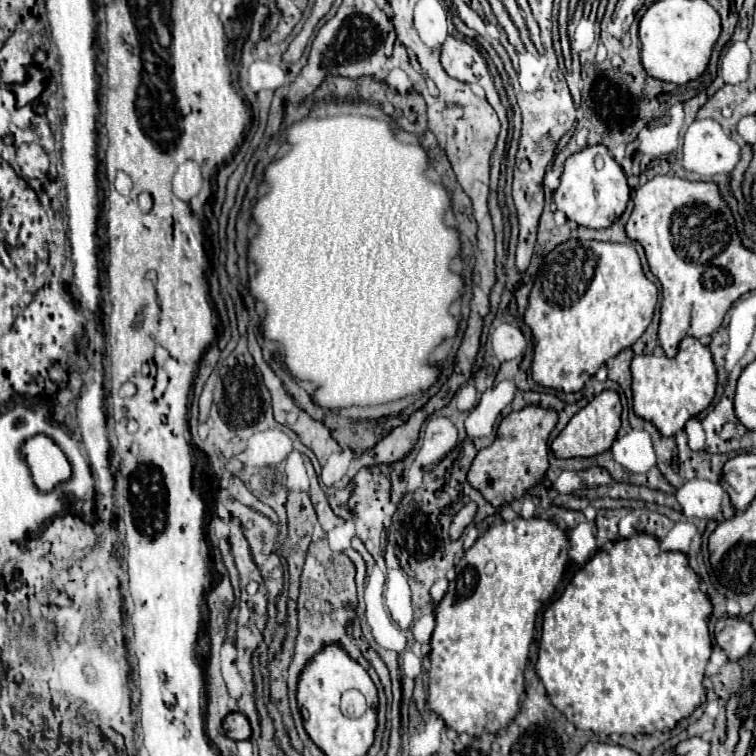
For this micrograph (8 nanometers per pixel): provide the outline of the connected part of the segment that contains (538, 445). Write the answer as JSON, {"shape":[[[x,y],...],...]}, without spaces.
{"shape":[[[529,405],[521,411],[513,411],[503,417],[495,441],[481,449],[471,463],[467,481],[481,491],[481,495],[493,505],[503,507],[515,499],[521,499],[527,489],[537,485],[549,469],[549,433],[557,425],[557,413],[539,405]]]}

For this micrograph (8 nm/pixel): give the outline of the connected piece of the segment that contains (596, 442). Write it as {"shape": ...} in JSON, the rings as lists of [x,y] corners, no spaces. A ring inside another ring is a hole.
{"shape":[[[603,391],[593,401],[589,401],[573,419],[565,425],[565,429],[557,435],[557,439],[551,443],[551,451],[557,459],[571,459],[571,457],[593,457],[603,451],[611,449],[611,443],[617,437],[617,431],[621,427],[621,403],[619,395],[615,391]]]}

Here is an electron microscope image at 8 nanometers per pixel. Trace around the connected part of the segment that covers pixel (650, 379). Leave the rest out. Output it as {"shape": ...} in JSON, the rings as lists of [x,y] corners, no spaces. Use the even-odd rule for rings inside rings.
{"shape":[[[685,337],[673,359],[665,355],[635,355],[631,361],[631,379],[635,415],[653,423],[661,435],[675,435],[687,419],[697,417],[713,401],[717,371],[709,349],[699,339]]]}

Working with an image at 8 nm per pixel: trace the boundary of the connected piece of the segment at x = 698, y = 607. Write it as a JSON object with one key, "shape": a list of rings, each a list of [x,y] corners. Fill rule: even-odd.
{"shape":[[[635,533],[627,539],[617,541],[609,551],[597,551],[593,559],[589,559],[571,579],[571,583],[565,587],[559,599],[555,599],[543,613],[543,635],[539,643],[539,659],[537,659],[537,675],[543,681],[547,695],[551,703],[581,731],[593,731],[593,733],[653,733],[663,729],[673,729],[675,723],[683,717],[689,717],[693,709],[705,699],[703,689],[703,673],[705,665],[711,655],[711,637],[707,629],[707,621],[711,615],[711,603],[707,595],[699,591],[699,577],[689,567],[689,561],[683,553],[673,551],[661,551],[655,537],[645,533]]]}

